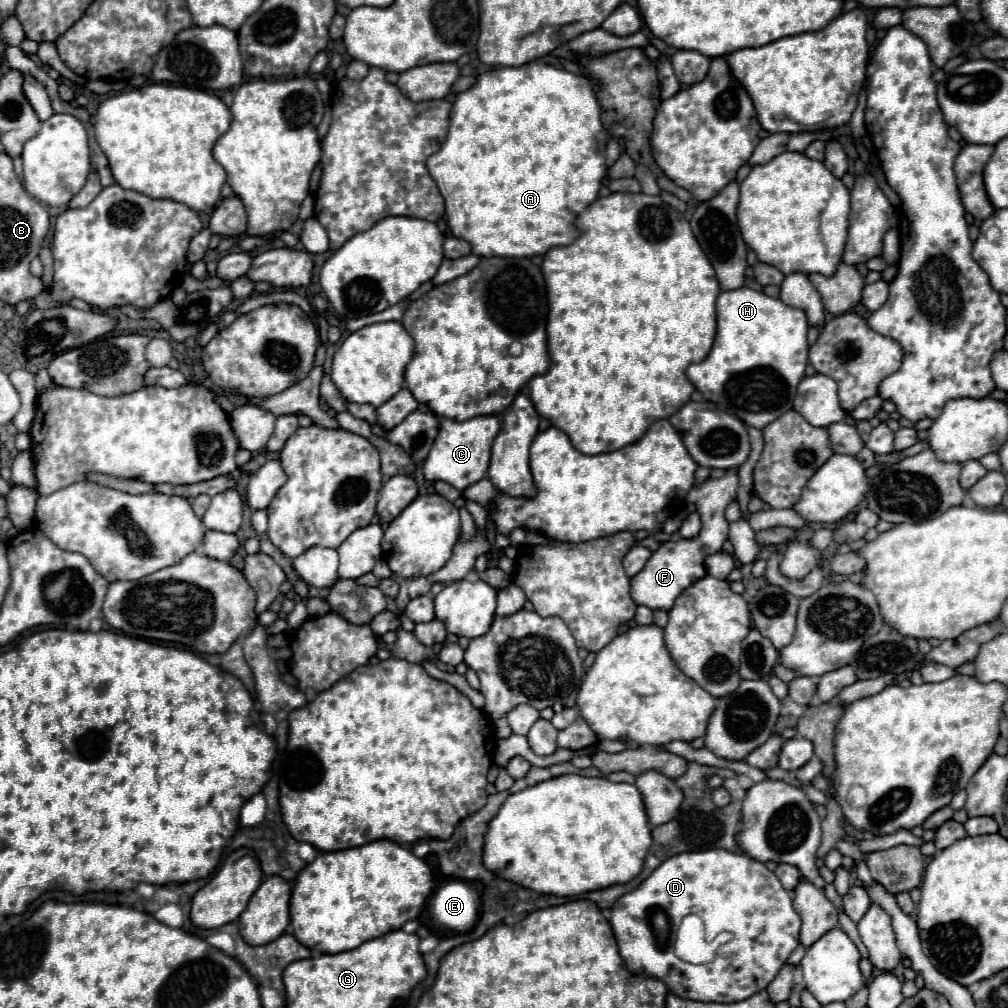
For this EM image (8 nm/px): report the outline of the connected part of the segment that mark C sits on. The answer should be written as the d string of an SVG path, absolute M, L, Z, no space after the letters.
M497 415L473 417L467 421L453 421L453 419L441 417L441 427L439 427L437 439L433 443L433 449L429 451L427 459L421 465L425 479L445 481L459 491L481 481L489 469L491 445L493 445L493 439L495 439L499 427L501 427L501 419Z

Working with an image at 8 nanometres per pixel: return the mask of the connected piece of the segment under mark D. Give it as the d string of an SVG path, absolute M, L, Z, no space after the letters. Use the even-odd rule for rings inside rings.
M725 849L687 851L669 857L637 889L625 893L615 901L615 905L611 907L609 923L629 973L659 979L667 985L671 993L683 999L707 1001L707 1003L709 1001L735 1003L763 991L773 981L777 971L787 963L791 951L799 945L799 929L801 929L801 917L793 909L791 895L789 891L783 889L775 873L769 871L761 861ZM691 913L699 915L705 921L705 933L713 933L713 935L721 931L733 933L733 939L717 951L711 963L693 965L679 959L673 953L677 929L683 917Z

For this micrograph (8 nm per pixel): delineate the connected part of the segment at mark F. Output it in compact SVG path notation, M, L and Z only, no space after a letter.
M737 469L727 471L725 477L721 479L707 479L703 485L693 487L687 495L691 503L697 505L697 511L701 515L701 525L703 529L699 531L697 537L683 539L683 537L673 537L665 541L647 561L643 571L639 571L635 577L631 577L631 597L637 605L645 605L649 609L661 609L669 611L683 593L683 589L691 587L699 577L707 575L707 569L703 565L705 557L719 553L723 543L729 539L729 523L725 519L725 509L727 505L737 497Z

